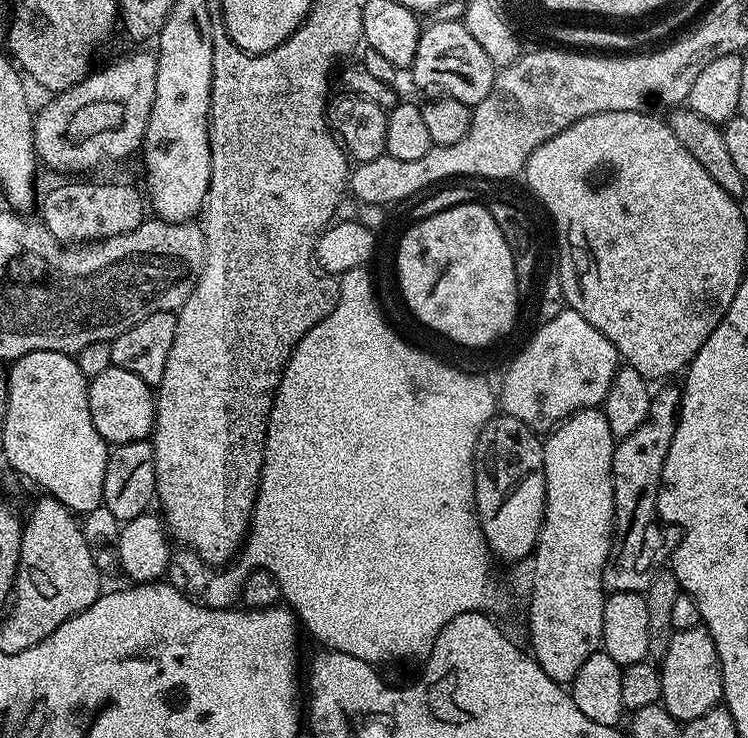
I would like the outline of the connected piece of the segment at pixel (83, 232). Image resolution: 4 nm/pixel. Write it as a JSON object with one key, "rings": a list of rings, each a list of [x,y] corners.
{"rings":[[[60,184],[45,196],[43,193],[39,208],[39,219],[61,242],[105,240],[134,231],[146,219],[146,200],[141,189],[139,192],[128,184]]]}

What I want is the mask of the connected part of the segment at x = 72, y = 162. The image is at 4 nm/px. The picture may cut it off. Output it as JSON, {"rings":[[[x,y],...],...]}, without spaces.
{"rings":[[[150,51],[136,52],[101,72],[89,71],[82,82],[70,86],[65,92],[55,93],[35,113],[32,121],[34,150],[39,163],[54,171],[65,168],[68,172],[88,172],[103,160],[124,160],[131,152],[141,151],[146,126],[150,122],[150,110],[154,102],[156,58]]]}

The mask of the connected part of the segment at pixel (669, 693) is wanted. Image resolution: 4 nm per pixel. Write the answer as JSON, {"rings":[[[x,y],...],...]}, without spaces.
{"rings":[[[701,626],[673,631],[670,646],[659,661],[662,690],[660,698],[662,707],[678,721],[687,722],[694,718],[702,718],[706,710],[717,707],[724,699],[724,683],[718,650],[714,646],[714,638],[708,629]]]}

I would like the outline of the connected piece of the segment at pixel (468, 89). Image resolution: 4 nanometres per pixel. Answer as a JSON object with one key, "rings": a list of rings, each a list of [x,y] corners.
{"rings":[[[456,19],[440,20],[421,31],[410,75],[415,84],[428,94],[436,92],[434,95],[475,106],[493,88],[497,71],[496,65],[487,57],[486,50],[471,37],[463,21]]]}

